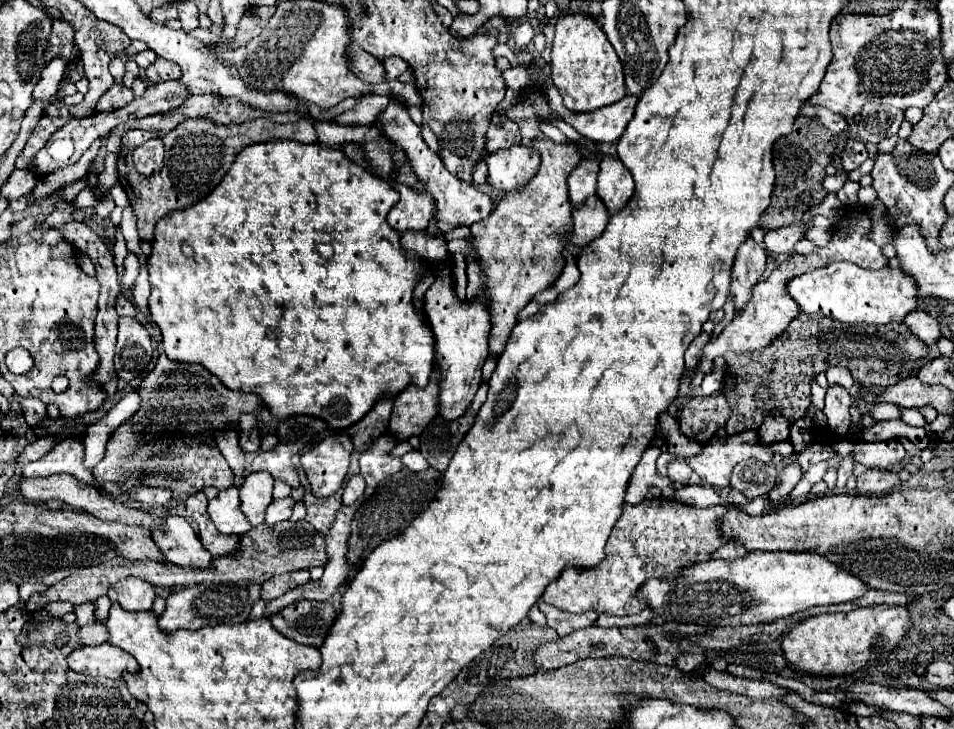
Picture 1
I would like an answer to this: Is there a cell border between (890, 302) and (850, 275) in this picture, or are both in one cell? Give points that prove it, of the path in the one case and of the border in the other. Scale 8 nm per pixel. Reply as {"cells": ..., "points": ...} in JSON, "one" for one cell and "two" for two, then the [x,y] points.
{"cells":"one","points":[[868,292]]}

